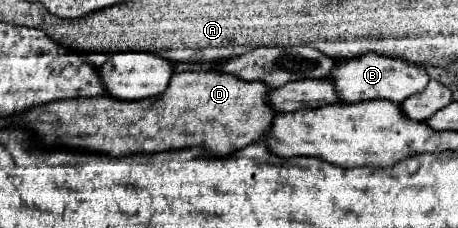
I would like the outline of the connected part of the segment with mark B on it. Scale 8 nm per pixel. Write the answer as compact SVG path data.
M365 53L355 59L339 61L329 77L333 79L337 87L337 95L341 97L343 103L357 103L367 99L389 99L393 103L403 103L407 97L421 93L429 83L429 75L423 67L415 67L401 59L393 59L377 53Z

